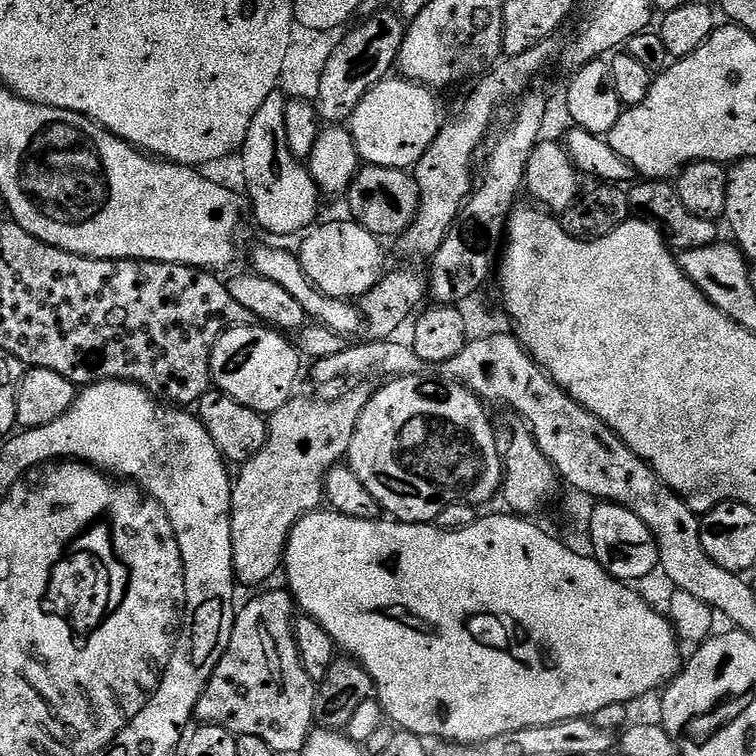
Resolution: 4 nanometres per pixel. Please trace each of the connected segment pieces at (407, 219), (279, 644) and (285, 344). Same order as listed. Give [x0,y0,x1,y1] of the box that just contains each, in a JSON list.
[[346,167,420,238],[194,590,318,754],[212,326,302,414]]

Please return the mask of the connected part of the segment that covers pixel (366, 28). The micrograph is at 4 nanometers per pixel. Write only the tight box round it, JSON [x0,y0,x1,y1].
[314,11,406,126]

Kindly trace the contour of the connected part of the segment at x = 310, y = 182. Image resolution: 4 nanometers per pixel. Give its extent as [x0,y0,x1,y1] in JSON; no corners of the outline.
[240,89,322,236]

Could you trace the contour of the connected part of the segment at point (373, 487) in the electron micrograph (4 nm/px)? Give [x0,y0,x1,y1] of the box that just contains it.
[346,374,504,524]

